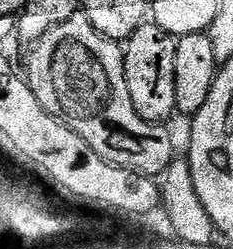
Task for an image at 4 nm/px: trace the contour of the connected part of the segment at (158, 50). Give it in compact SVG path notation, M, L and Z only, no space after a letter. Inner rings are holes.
M144 23L125 42L123 62L125 83L129 83L129 99L133 99L137 115L152 123L167 123L171 113L176 112L177 83L173 75L173 63L177 60L175 42L176 38L154 23Z

